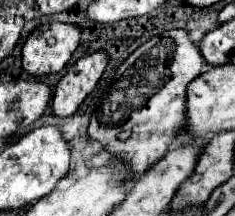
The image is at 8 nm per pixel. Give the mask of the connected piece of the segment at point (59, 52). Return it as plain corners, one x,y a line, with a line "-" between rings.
52,22
46,30
34,30
22,50
22,68
34,76
60,72
78,48
80,36
80,26
64,22

